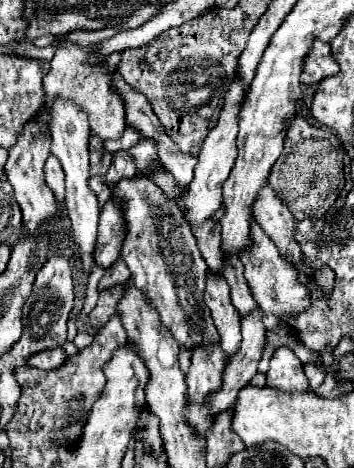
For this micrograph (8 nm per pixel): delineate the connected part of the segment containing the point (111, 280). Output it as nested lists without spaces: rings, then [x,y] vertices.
[[[119,257],[105,273],[105,277],[101,279],[99,283],[99,289],[107,289],[107,287],[113,287],[117,283],[125,283],[129,279],[129,271],[127,271],[127,265],[123,263],[123,257]]]

